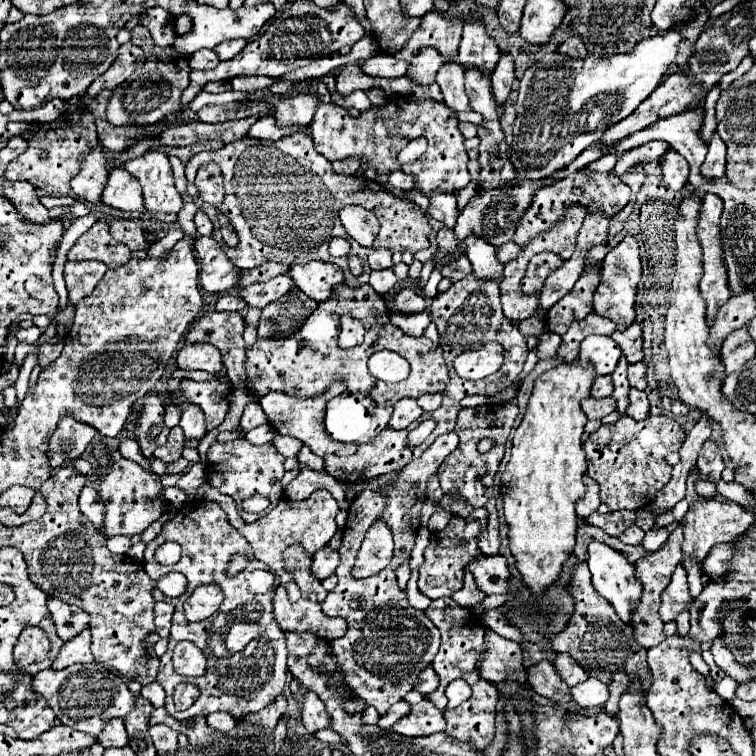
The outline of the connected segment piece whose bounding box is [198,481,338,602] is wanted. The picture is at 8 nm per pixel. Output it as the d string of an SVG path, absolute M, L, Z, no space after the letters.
M208 481L198 489L198 497L200 497L200 499L206 497L206 501L214 501L214 503L218 503L218 505L226 511L230 523L232 523L232 525L248 539L248 543L252 545L254 557L256 557L258 561L266 563L266 565L279 576L280 583L286 589L289 599L292 602L297 601L300 597L300 589L298 586L295 586L296 581L294 581L294 577L284 569L284 557L282 557L282 553L284 553L284 549L286 549L288 545L302 545L302 547L306 549L306 553L312 557L318 549L322 549L322 547L332 539L332 535L336 533L336 521L334 521L334 519L336 519L336 513L338 513L338 505L336 505L334 497L332 497L328 491L320 489L320 491L314 491L314 493L312 493L308 499L304 499L304 501L282 499L270 513L266 513L264 517L260 517L258 521L254 521L254 523L250 523L250 525L246 525L246 523L242 521L242 517L238 515L236 503L232 501L232 497L222 495L222 493L220 493L218 489L214 489Z

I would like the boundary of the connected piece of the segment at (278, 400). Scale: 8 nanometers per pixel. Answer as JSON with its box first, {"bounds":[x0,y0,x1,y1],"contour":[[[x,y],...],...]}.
{"bounds":[260,393,358,457],"contour":[[[268,393],[266,397],[262,397],[260,405],[264,409],[264,413],[268,415],[270,425],[280,433],[280,435],[290,435],[300,439],[312,453],[324,457],[328,454],[336,454],[338,456],[348,456],[356,453],[358,445],[356,443],[338,443],[332,441],[332,437],[328,437],[326,429],[324,429],[324,409],[326,409],[326,395],[316,397],[316,399],[296,399],[296,397],[288,397],[284,393]]]}

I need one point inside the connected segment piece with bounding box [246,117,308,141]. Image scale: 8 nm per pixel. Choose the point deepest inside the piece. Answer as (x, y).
(265, 128)

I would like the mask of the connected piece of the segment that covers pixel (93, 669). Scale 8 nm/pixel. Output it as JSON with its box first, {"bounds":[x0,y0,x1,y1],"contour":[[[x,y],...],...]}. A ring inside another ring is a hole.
{"bounds":[32,661,134,735],"contour":[[[96,661],[88,665],[72,665],[62,671],[44,669],[34,677],[32,687],[40,695],[46,695],[48,705],[64,725],[70,725],[86,735],[98,735],[110,719],[124,717],[134,709],[134,695],[128,691],[124,679]]]}

